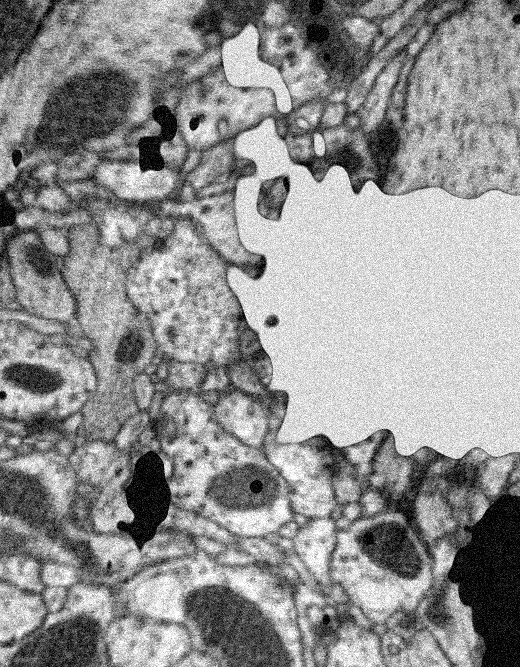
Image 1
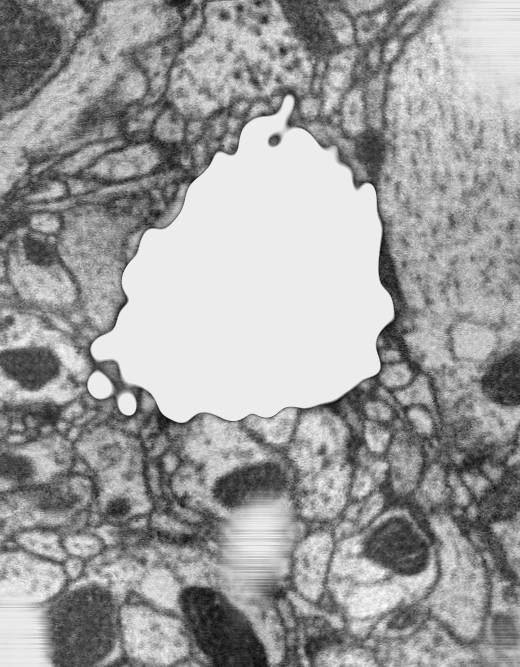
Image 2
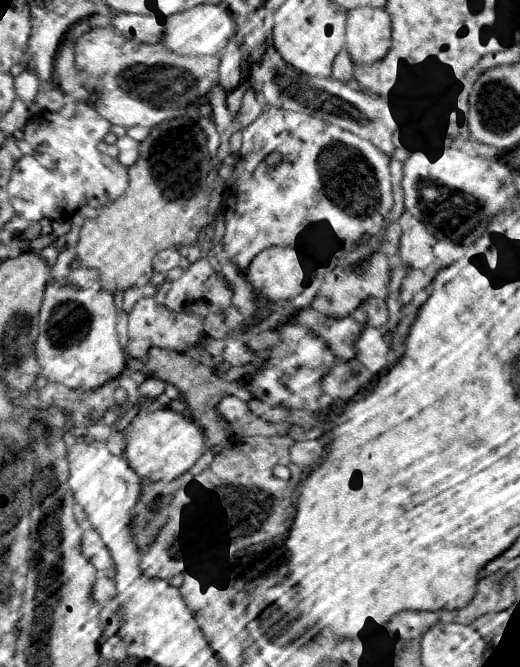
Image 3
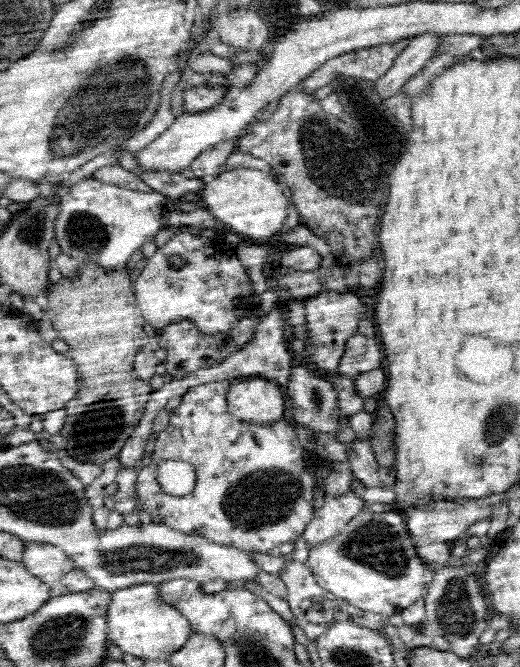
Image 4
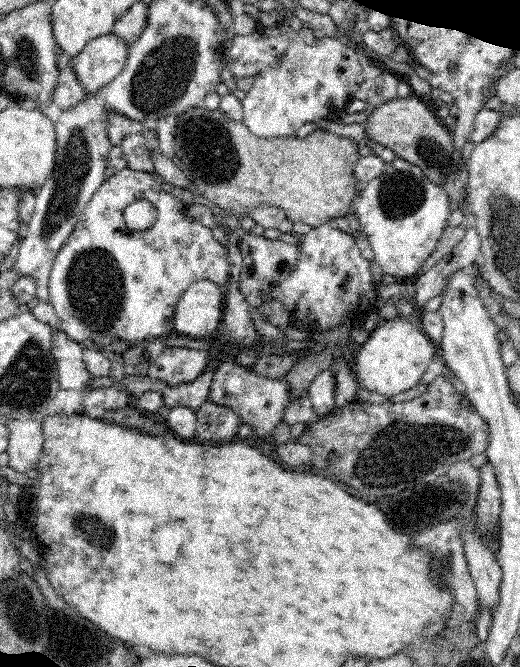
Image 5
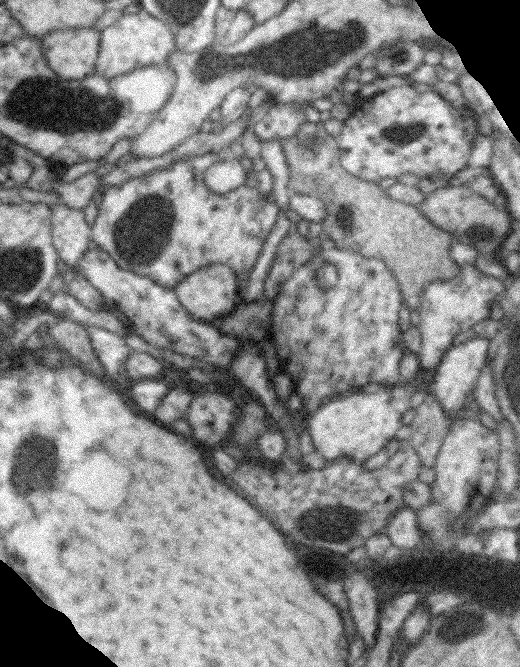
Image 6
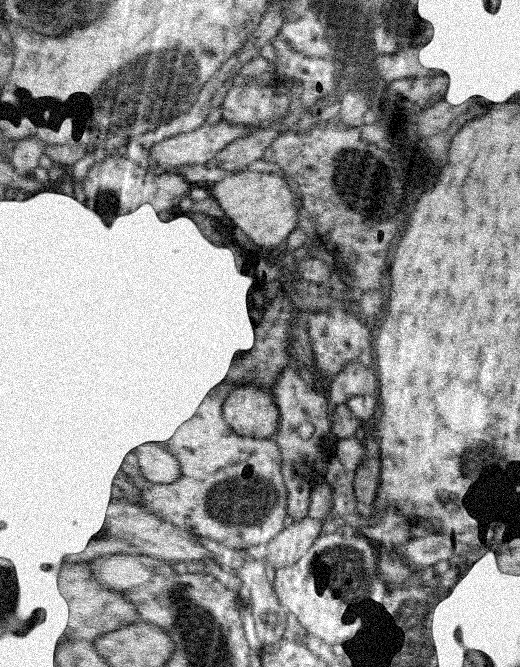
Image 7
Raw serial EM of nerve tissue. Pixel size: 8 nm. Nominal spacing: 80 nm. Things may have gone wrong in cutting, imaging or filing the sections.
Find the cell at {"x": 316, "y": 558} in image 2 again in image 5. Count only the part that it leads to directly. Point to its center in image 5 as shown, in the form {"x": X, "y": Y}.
{"x": 72, "y": 374}

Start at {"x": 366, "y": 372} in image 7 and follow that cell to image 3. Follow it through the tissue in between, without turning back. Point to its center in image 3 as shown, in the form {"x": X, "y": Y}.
{"x": 346, "y": 379}

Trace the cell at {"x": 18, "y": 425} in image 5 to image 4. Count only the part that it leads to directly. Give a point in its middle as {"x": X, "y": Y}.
{"x": 445, "y": 526}

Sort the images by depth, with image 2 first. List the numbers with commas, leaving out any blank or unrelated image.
2, 1, 6, 7, 4, 5, 3

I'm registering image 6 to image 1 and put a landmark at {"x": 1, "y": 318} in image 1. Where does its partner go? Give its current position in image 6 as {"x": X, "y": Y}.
{"x": 467, "y": 163}

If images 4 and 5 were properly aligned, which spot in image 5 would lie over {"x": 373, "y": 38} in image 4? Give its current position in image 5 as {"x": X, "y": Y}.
{"x": 514, "y": 523}

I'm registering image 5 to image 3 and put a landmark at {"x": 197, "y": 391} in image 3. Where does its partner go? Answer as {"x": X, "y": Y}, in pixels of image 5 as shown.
{"x": 338, "y": 344}

